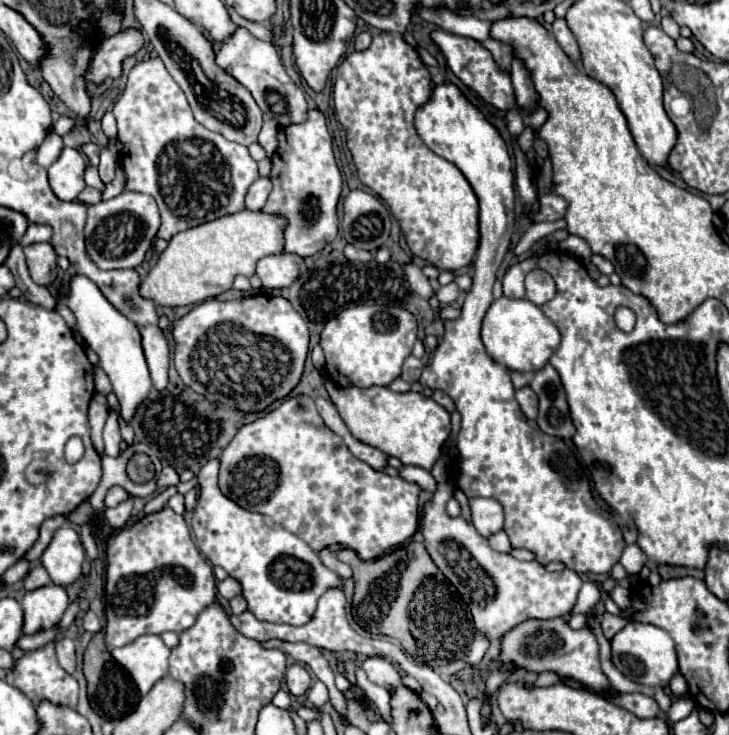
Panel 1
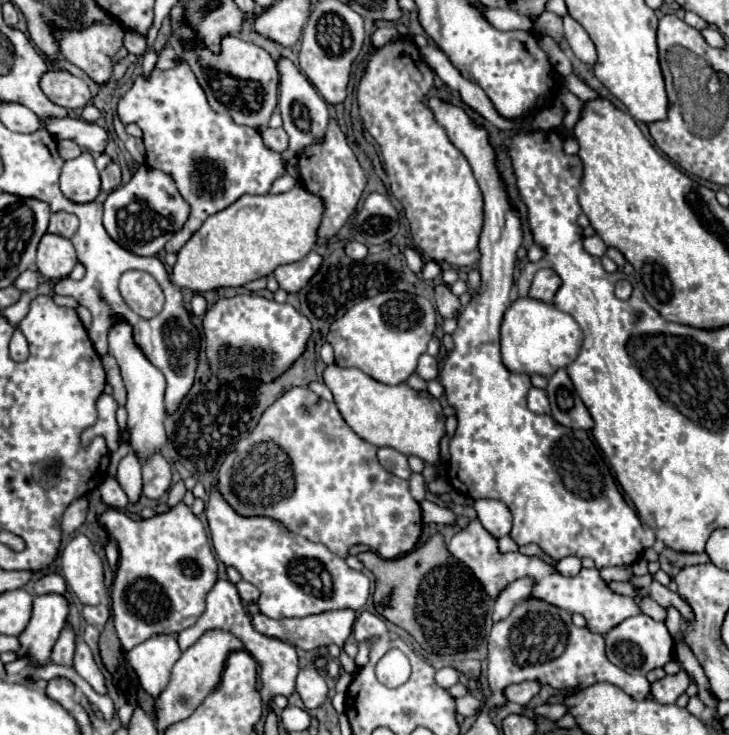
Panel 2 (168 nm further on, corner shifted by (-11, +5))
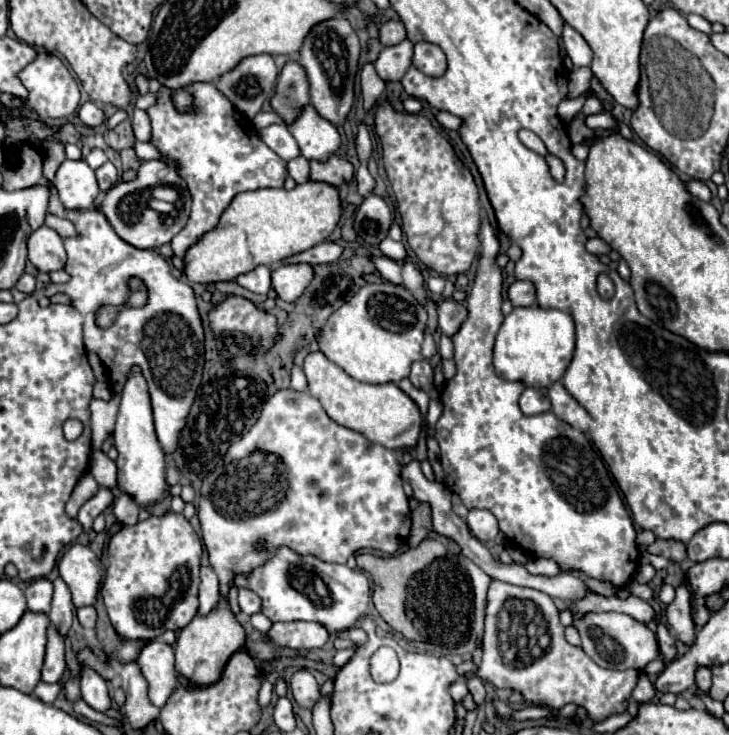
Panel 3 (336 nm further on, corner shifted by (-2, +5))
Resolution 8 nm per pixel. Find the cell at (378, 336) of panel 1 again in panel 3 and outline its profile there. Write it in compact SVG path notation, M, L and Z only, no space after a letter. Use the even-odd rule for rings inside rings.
M391 283L361 287L339 311L335 311L319 339L325 357L337 363L347 375L365 383L399 383L421 357L427 311L405 287ZM375 299L375 305L373 305Z

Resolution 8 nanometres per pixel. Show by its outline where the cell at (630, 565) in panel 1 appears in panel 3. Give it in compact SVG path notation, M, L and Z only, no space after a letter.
M640 564L637 571L634 574L634 580L639 581L641 584L646 584L653 579L655 576L656 570L654 567L651 567L650 564Z

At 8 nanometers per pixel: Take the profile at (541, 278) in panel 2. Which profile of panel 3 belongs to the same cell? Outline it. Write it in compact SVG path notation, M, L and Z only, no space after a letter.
M515 281L507 289L507 297L513 307L531 307L535 305L535 287L531 281Z

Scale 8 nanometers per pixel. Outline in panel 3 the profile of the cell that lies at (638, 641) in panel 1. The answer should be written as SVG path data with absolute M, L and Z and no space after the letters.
M607 611L607 613L587 613L583 617L575 617L573 613L573 627L581 635L583 651L601 667L641 671L649 661L659 657L659 645L655 633L647 625L635 621L625 613Z

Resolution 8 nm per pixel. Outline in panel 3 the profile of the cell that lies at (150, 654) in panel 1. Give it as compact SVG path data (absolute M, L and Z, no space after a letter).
M151 641L147 647L143 647L137 663L141 665L141 671L149 683L149 699L153 705L163 707L173 693L173 689L179 685L177 673L175 673L175 657L173 647L163 641Z

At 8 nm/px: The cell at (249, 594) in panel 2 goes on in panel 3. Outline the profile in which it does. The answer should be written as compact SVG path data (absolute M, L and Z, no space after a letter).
M239 589L239 607L243 613L253 615L261 611L261 597L257 593L253 593L251 589Z

